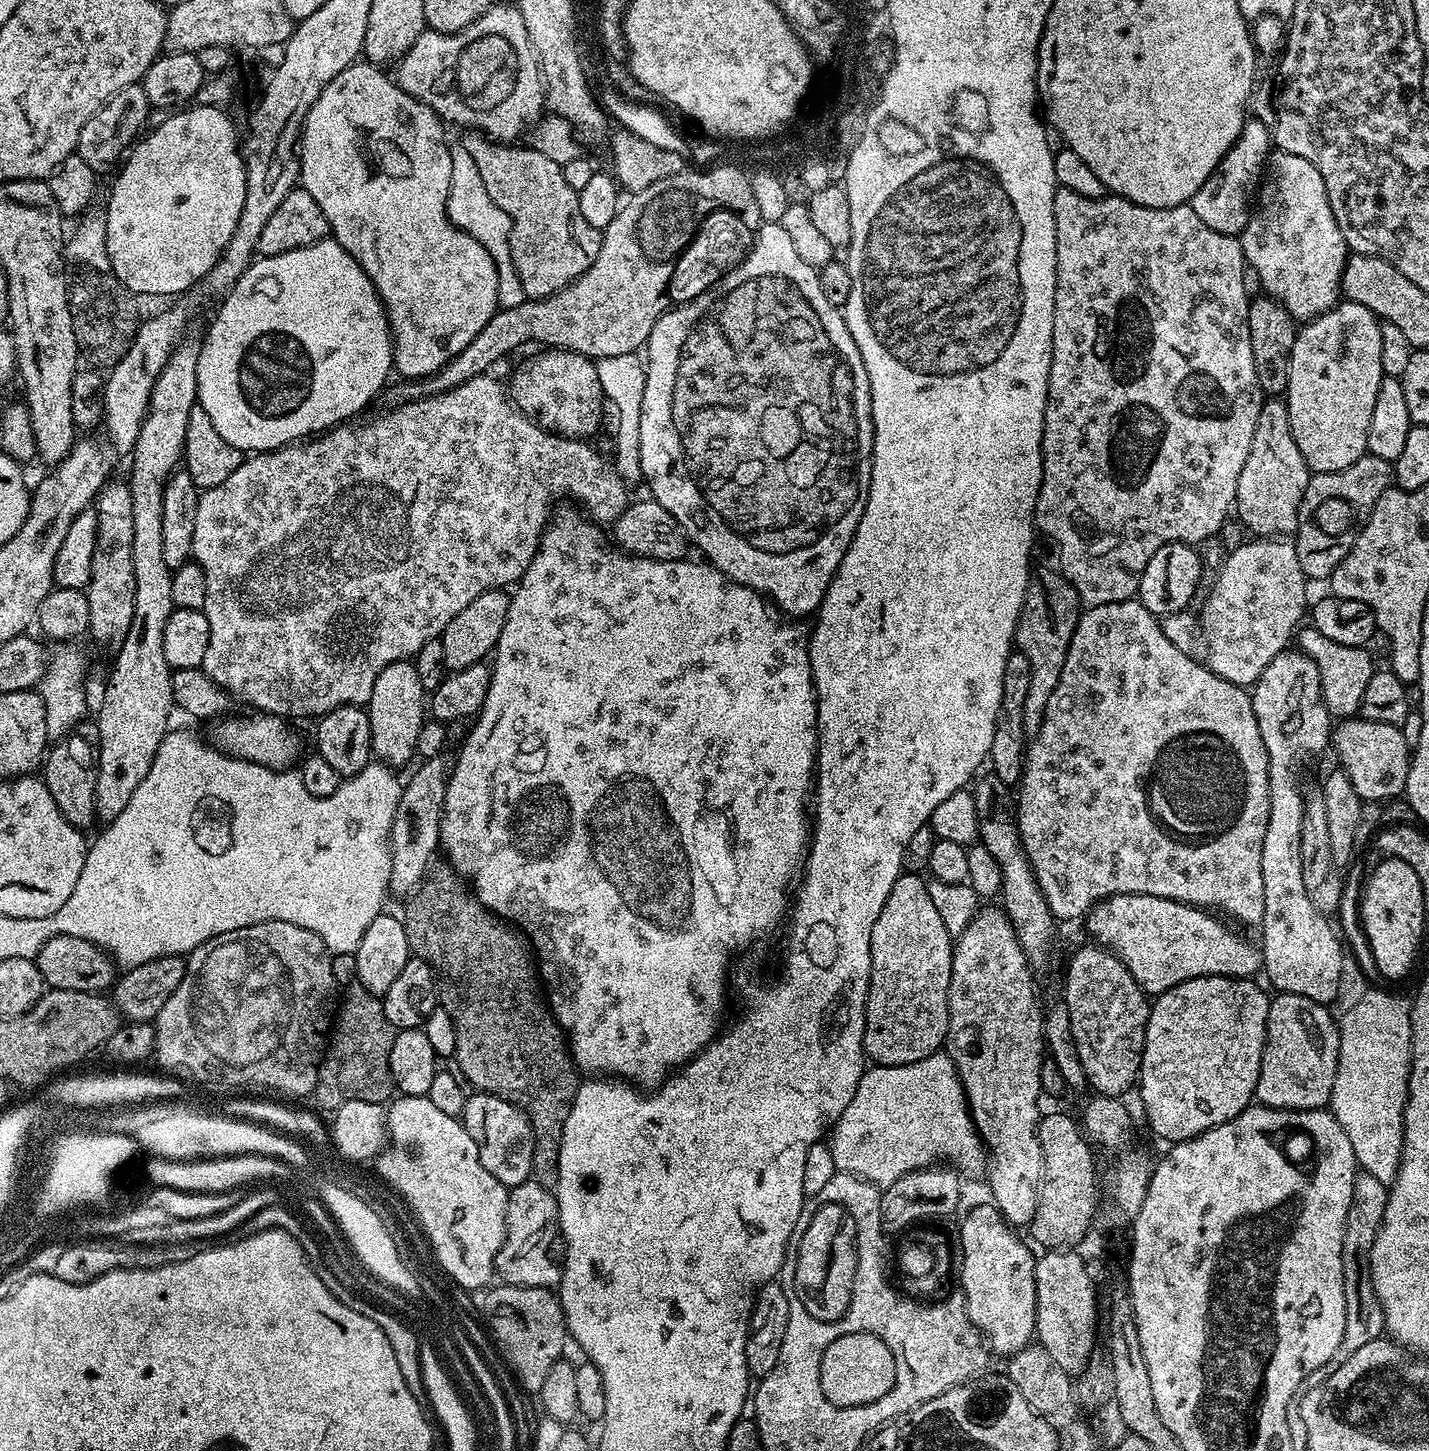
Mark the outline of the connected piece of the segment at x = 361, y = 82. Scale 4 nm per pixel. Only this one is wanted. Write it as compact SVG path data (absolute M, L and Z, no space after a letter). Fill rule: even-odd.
M357 62L351 64L346 70L342 70L342 74L338 74L334 82L327 84L322 94L318 94L318 102L310 106L310 114L306 114L300 131L299 187L305 188L310 198L314 198L318 206L322 206L322 214L326 214L326 222L331 235L351 254L354 262L358 262L362 270L366 270L370 282L376 287L380 301L388 311L388 324L392 328L392 362L395 371L401 372L399 374L401 377L421 380L423 376L432 376L438 370L442 370L446 362L462 354L462 350L466 350L466 346L470 346L470 342L478 338L486 322L490 322L492 315L498 311L498 270L486 246L482 246L478 238L470 238L470 234L466 234L460 228L455 228L448 217L452 148L447 138L444 137L445 121L440 119L437 112L430 110L430 106L406 94L406 90L399 88L391 75L384 76L384 72L383 67L367 62Z

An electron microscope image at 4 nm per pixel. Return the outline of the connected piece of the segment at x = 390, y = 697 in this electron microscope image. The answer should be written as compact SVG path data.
M411 659L394 662L378 674L378 682L374 682L366 711L373 757L393 770L400 770L403 764L414 760L418 730L422 730L426 719L426 693L422 682L418 682L418 670Z

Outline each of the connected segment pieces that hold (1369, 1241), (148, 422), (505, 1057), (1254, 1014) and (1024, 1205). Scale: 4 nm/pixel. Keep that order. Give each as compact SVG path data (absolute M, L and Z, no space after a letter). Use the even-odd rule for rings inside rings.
M1367 1174L1357 1175L1352 1187L1352 1205L1346 1218L1344 1245L1342 1246L1342 1266L1344 1267L1344 1289L1346 1290L1346 1330L1342 1330L1342 1342L1338 1342L1338 1350L1334 1350L1332 1364L1346 1362L1350 1354L1355 1354L1366 1342L1374 1342L1385 1335L1384 1311L1376 1297L1372 1285L1370 1256L1374 1246L1374 1238L1378 1234L1386 1214L1388 1188L1378 1178Z
M185 338L177 344L170 354L162 374L158 374L158 382L154 382L154 390L150 394L148 413L138 434L138 442L132 448L132 501L134 502L134 622L130 622L130 630L126 630L126 638L115 649L116 661L112 664L112 673L108 676L108 685L104 688L104 701L100 704L100 713L96 716L96 732L98 737L98 755L96 758L96 810L101 817L111 818L121 812L130 802L130 794L138 790L138 782L146 778L146 770L154 762L158 754L158 746L162 738L170 731L168 719L174 713L172 701L171 678L173 669L166 662L166 653L162 650L162 634L166 630L166 622L174 611L170 598L170 582L173 569L168 567L162 554L162 510L164 509L164 493L168 490L168 481L172 473L177 471L184 454L186 442L186 420L190 418L190 410L197 407L196 379L198 378L198 354L200 344Z
M443 866L424 877L419 888L407 897L404 912L402 911L402 919L404 929L406 930L406 938L408 939L408 947L411 955L417 960L424 960L432 967L432 972L436 975L436 987L438 989L438 1004L446 1010L446 1014L450 1014L450 1018L454 1018L454 1030L458 1034L458 1042L456 1043L456 1055L454 1057L455 1067L458 1069L459 1075L475 1091L488 1092L492 1096L502 1098L506 1102L510 1102L514 1106L518 1106L528 1116L528 1121L532 1127L532 1137L536 1139L534 1142L534 1162L532 1163L532 1176L543 1188L549 1190L555 1189L558 1182L558 1150L562 1142L562 1126L566 1126L566 1114L570 1114L570 1106L576 1097L576 1091L579 1090L582 1083L581 1077L578 1075L578 1069L572 1060L572 1054L568 1050L568 1037L564 1035L559 1024L556 1023L552 1013L548 1007L545 993L542 991L542 981L538 971L538 961L534 955L534 949L527 936L520 931L519 928L513 926L509 921L504 920L496 913L492 912L485 904L476 897L476 893L461 877L452 871L451 867Z
M1203 976L1202 978L1190 978L1186 982L1182 982L1178 986L1174 986L1170 990L1160 993L1151 1001L1148 1010L1148 1021L1146 1022L1146 1042L1144 1043L1144 1049L1142 1050L1142 1062L1140 1063L1140 1079L1138 1081L1138 1092L1140 1088L1140 1100L1144 1103L1144 1116L1148 1119L1148 1124L1152 1127L1152 1132L1156 1136L1161 1136L1162 1139L1168 1140L1167 1142L1175 1142L1177 1140L1189 1140L1194 1138L1198 1134L1202 1134L1206 1130L1210 1130L1214 1126L1218 1126L1222 1122L1230 1122L1230 1118L1234 1118L1238 1114L1245 1112L1247 1108L1253 1103L1256 1087L1258 1086L1258 1074L1260 1073L1260 1067L1262 1066L1262 1054L1264 1053L1264 1039L1268 1033L1268 1006L1270 1003L1270 996L1267 996L1258 985L1252 984L1251 979L1237 978L1234 976Z
M977 907L976 917L962 930L960 936L955 937L952 945L952 973L950 974L950 994L948 995L948 1039L946 1051L954 1062L956 1073L960 1076L960 1084L964 1087L966 1099L973 1113L975 1127L986 1145L988 1156L988 1188L992 1191L991 1203L1000 1209L1004 1219L1013 1226L1031 1225L1036 1209L1036 1200L1040 1197L1040 1182L1044 1179L1044 1159L1042 1158L1042 1146L1036 1137L1040 1129L1042 1109L1039 1108L1042 1101L1041 1068L1046 1059L1046 1045L1044 1043L1044 1012L1040 1008L1040 1000L1036 997L1036 984L1032 981L1034 970L1029 964L1022 946L1018 942L1018 934L1010 922L1010 918L1004 912L1003 907L984 908Z

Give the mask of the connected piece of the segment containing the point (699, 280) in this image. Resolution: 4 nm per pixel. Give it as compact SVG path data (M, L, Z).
M720 209L704 217L690 246L679 256L668 283L668 297L673 303L688 303L701 296L747 255L754 239L754 230L737 212Z

